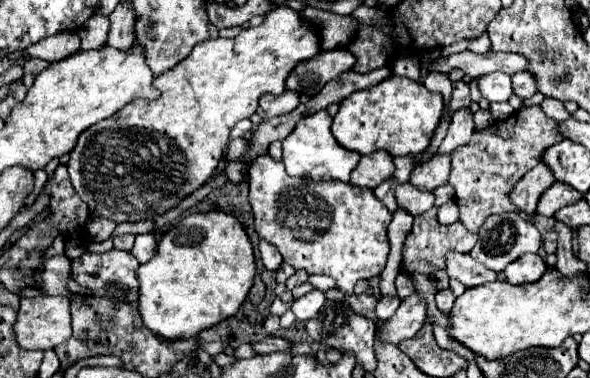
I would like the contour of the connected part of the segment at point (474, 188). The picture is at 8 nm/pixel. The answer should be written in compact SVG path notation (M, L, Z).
M530 106L514 112L506 120L490 124L486 130L474 132L468 146L462 146L458 148L458 152L452 152L452 170L448 184L456 190L454 198L460 206L460 220L470 232L478 232L486 218L504 212L516 212L526 222L536 224L534 214L520 212L510 202L510 192L514 184L542 160L544 150L562 140L562 136L558 136L556 126L558 122L548 118L538 106Z

